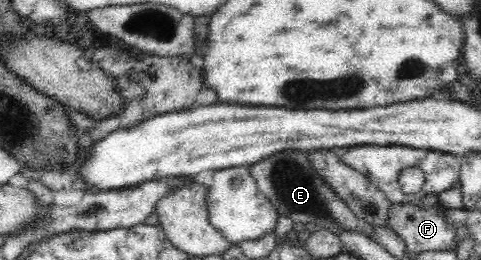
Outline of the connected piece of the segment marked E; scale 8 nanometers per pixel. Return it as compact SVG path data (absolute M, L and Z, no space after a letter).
M283 150L248 167L256 180L260 194L265 195L278 210L279 215L288 216L293 222L314 222L318 228L329 229L338 236L341 231L363 231L374 239L374 227L357 218L344 202L334 194L310 165L308 154L313 150Z

